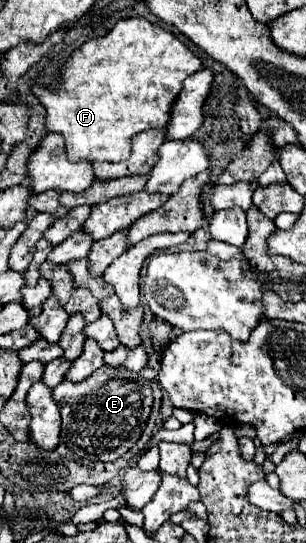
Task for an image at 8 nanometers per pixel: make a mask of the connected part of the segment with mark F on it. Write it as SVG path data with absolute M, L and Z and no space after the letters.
M125 18L125 20L119 20L115 24L115 28L103 36L103 38L95 38L95 40L89 40L85 42L79 50L73 52L73 56L67 60L67 68L63 70L63 84L59 88L49 88L49 86L33 86L33 92L37 94L37 98L43 102L45 110L47 110L47 130L49 132L59 132L63 134L65 142L67 142L67 156L77 162L77 160L89 160L89 162L101 162L101 160L107 160L107 162L121 162L121 160L127 160L131 156L131 138L143 130L149 130L149 128L165 128L167 126L167 118L171 116L171 106L175 104L175 98L179 96L179 90L183 88L183 80L195 72L199 72L201 68L205 68L201 64L201 60L181 42L177 40L169 30L157 26L157 24L151 24L149 20L145 18Z

